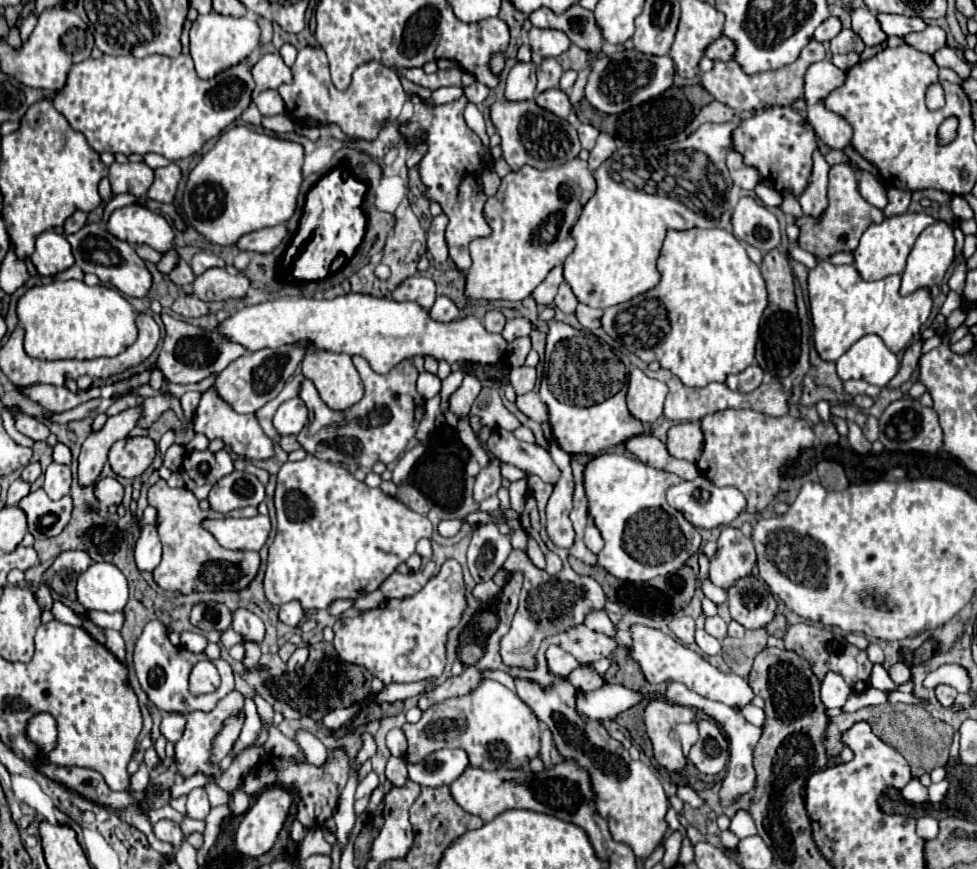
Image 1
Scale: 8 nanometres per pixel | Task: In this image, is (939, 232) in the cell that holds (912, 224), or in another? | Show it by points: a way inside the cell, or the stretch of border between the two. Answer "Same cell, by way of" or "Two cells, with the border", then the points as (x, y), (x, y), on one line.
Two cells, with the border (900, 274), (905, 269), (908, 255), (914, 246), (915, 240), (926, 227), (933, 225), (936, 219)

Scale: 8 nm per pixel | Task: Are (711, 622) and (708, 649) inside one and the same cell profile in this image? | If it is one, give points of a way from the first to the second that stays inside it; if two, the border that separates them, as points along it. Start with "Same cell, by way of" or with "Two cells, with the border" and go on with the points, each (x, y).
Two cells, with the border (705, 629), (710, 635), (712, 635), (712, 637), (715, 637), (716, 639), (718, 639), (718, 641), (721, 642)

